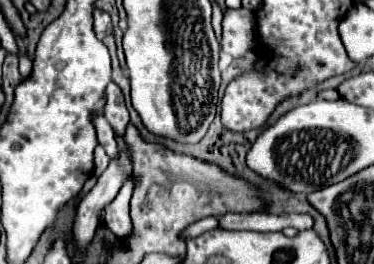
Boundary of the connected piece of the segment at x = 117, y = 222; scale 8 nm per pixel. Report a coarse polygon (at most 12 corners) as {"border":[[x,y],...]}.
{"border":[[133,179],[105,207],[105,227],[117,237],[131,231]]}

